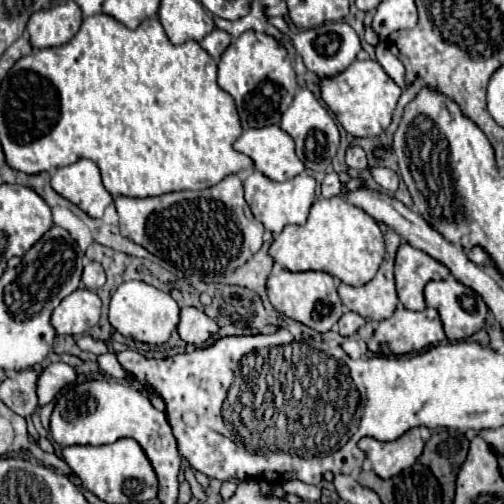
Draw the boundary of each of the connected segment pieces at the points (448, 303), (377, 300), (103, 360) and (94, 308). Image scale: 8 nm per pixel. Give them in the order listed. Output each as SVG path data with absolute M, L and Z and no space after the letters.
M448 276L448 278L438 280L438 282L428 282L426 288L424 288L424 296L426 296L426 306L432 306L432 308L438 310L448 340L468 338L484 326L488 306L484 304L480 294L476 294L472 288L458 282L454 276Z
M380 224L380 228L386 238L386 260L382 262L376 276L368 284L358 288L348 284L338 284L338 296L342 298L344 306L352 312L358 312L362 318L370 318L376 322L390 318L398 304L392 268L394 268L396 250L402 242L400 236L396 236L396 232L392 232L390 228L384 228L384 224Z
M112 352L100 354L100 356L98 356L98 366L100 366L100 370L104 370L108 376L112 376L112 378L116 378L116 380L122 380L124 374L126 374Z
M78 288L54 308L52 326L58 334L84 334L100 320L100 308L100 296L94 290Z

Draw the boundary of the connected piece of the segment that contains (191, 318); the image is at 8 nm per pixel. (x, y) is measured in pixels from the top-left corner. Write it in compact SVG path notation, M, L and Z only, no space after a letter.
M180 308L180 322L176 330L186 344L202 346L210 336L218 334L218 324L198 308Z

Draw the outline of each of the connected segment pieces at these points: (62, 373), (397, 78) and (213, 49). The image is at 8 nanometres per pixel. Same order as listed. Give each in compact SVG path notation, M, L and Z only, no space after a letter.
M56 362L44 368L38 378L38 402L40 406L48 404L66 384L76 380L76 370L70 364Z
M378 44L378 46L376 46L376 60L378 60L380 66L386 70L386 74L404 90L404 88L406 88L404 66L402 66L402 62L386 48L386 44Z
M214 28L208 36L204 36L202 38L202 42L200 42L200 46L214 58L214 60L218 60L220 56L222 56L222 52L224 52L224 48L230 44L230 34L226 34L224 30L220 30L220 28Z

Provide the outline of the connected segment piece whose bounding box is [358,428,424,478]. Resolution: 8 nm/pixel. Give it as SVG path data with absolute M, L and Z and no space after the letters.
M412 428L394 442L362 438L358 442L358 448L372 462L372 468L380 478L392 478L402 470L410 468L418 460L418 456L422 454L424 442L420 438L420 430Z

